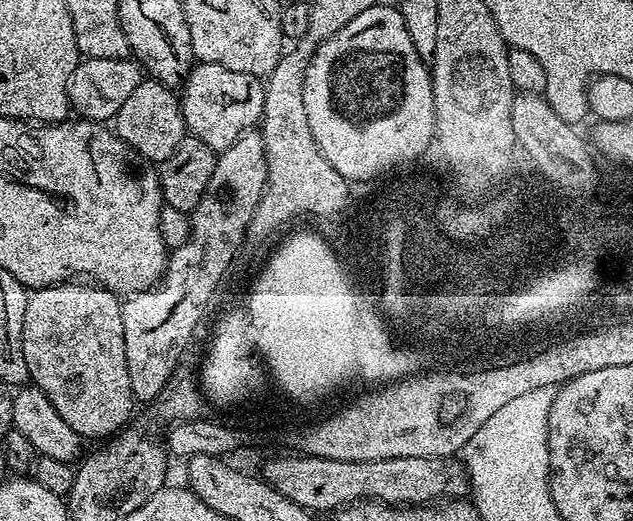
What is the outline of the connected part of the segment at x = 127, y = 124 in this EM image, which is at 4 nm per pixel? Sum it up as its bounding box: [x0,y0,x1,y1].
[112,79,188,163]

